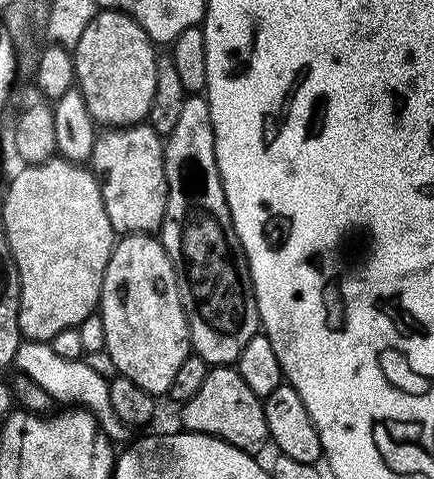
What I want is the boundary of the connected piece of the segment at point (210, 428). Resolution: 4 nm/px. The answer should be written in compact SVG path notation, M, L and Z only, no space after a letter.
M213 367L210 368L209 374L207 375L207 379L203 379L203 387L199 387L199 392L195 395L191 395L191 399L187 402L184 402L180 406L181 409L181 421L186 430L190 433L202 433L203 435L207 435L208 437L218 437L220 441L226 441L227 444L233 445L239 451L243 451L244 453L251 453L254 455L260 454L260 449L264 447L264 445L268 446L270 444L269 440L269 432L267 431L267 419L265 418L265 407L262 401L262 398L257 397L255 395L255 391L251 391L251 387L247 387L247 383L243 383L243 375L239 375L236 371L236 368L233 367Z

